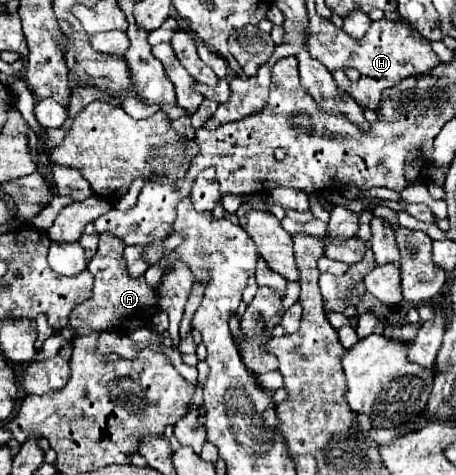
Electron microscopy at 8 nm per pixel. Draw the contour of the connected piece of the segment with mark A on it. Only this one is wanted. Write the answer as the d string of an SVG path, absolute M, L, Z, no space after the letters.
M110 234L100 236L98 252L88 262L88 270L94 276L94 290L88 302L78 304L70 312L70 324L78 330L78 334L88 334L90 330L118 330L126 332L128 328L149 328L150 321L158 312L158 296L152 288L146 286L144 278L130 278L126 272L126 264L122 258L124 242L118 238L110 238Z

